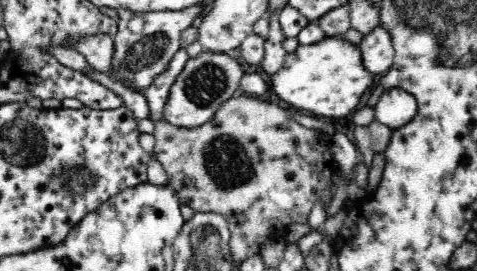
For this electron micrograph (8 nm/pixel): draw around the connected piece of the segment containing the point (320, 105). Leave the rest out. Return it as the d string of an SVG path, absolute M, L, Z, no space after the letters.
M339 35L298 46L293 53L286 55L282 68L269 77L269 91L273 91L278 98L297 110L309 110L314 116L329 120L354 112L364 92L376 82L376 75L364 67L359 47Z

